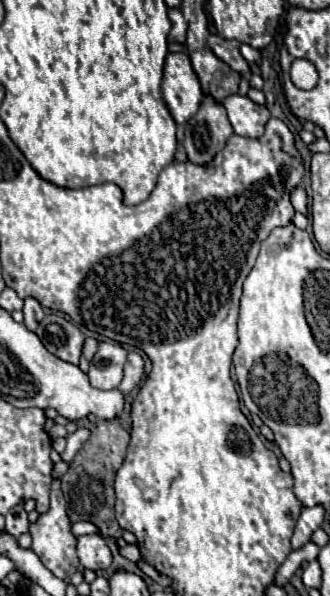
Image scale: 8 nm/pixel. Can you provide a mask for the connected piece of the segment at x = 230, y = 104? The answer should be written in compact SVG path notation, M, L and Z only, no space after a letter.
M240 94L226 96L222 104L228 112L228 120L236 134L248 138L258 138L264 134L264 126L270 118L266 106L260 106L252 102L248 96L240 96Z

